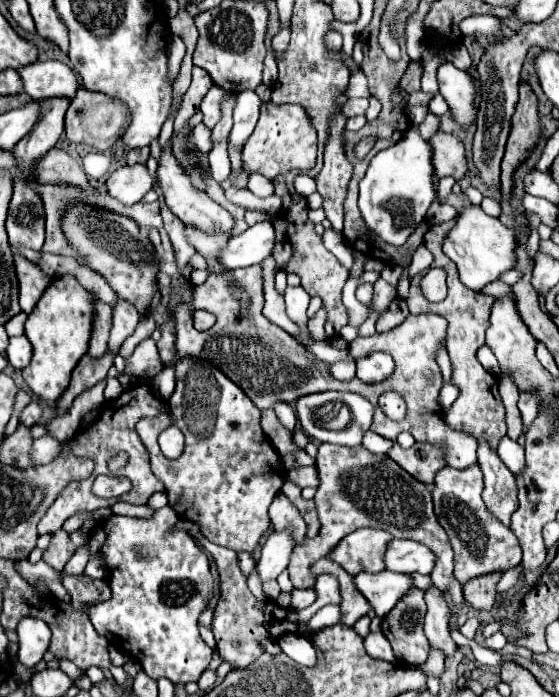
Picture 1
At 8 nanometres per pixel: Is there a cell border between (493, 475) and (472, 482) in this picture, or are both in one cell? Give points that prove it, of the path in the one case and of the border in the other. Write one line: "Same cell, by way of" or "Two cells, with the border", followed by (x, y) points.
Two cells, with the border (477, 463), (483, 472), (485, 488), (482, 492), (482, 498), (486, 503), (486, 508), (504, 526), (509, 526)

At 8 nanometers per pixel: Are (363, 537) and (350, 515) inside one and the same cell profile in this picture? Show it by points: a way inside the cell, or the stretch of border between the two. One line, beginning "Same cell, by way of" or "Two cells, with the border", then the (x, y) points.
Two cells, with the border (327, 557), (333, 550), (333, 547), (336, 547), (346, 536), (355, 532), (358, 528), (370, 527), (387, 530), (395, 539)

